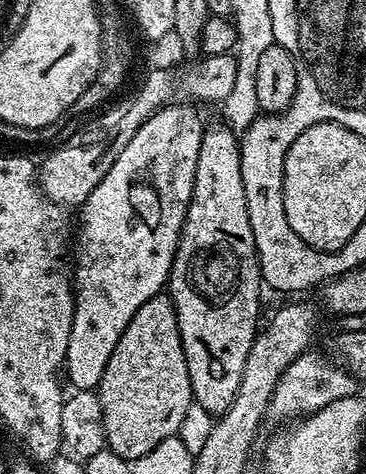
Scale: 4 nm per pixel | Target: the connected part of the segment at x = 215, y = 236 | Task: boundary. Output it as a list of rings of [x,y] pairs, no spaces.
[[[223,122],[209,123],[204,127],[199,148],[199,161],[195,168],[195,185],[192,186],[191,202],[180,232],[180,240],[176,246],[175,258],[172,260],[172,269],[169,271],[167,281],[167,295],[176,308],[176,320],[179,322],[180,340],[183,342],[184,357],[187,358],[188,378],[191,380],[194,403],[209,412],[212,416],[223,415],[233,403],[235,394],[238,393],[240,379],[243,376],[244,363],[250,353],[254,338],[259,331],[259,310],[261,308],[261,288],[264,287],[261,275],[261,261],[255,246],[254,231],[251,228],[250,214],[247,212],[246,191],[243,190],[241,149],[238,135],[233,129]]]

